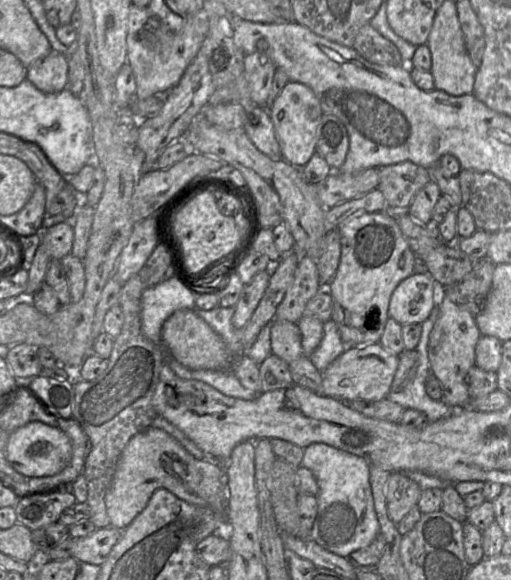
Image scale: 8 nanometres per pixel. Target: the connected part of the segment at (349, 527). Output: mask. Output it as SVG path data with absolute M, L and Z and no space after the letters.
M325 443L304 448L302 466L309 469L319 485L318 513L310 537L319 545L342 557L369 546L380 532L370 485L370 464L358 455Z

